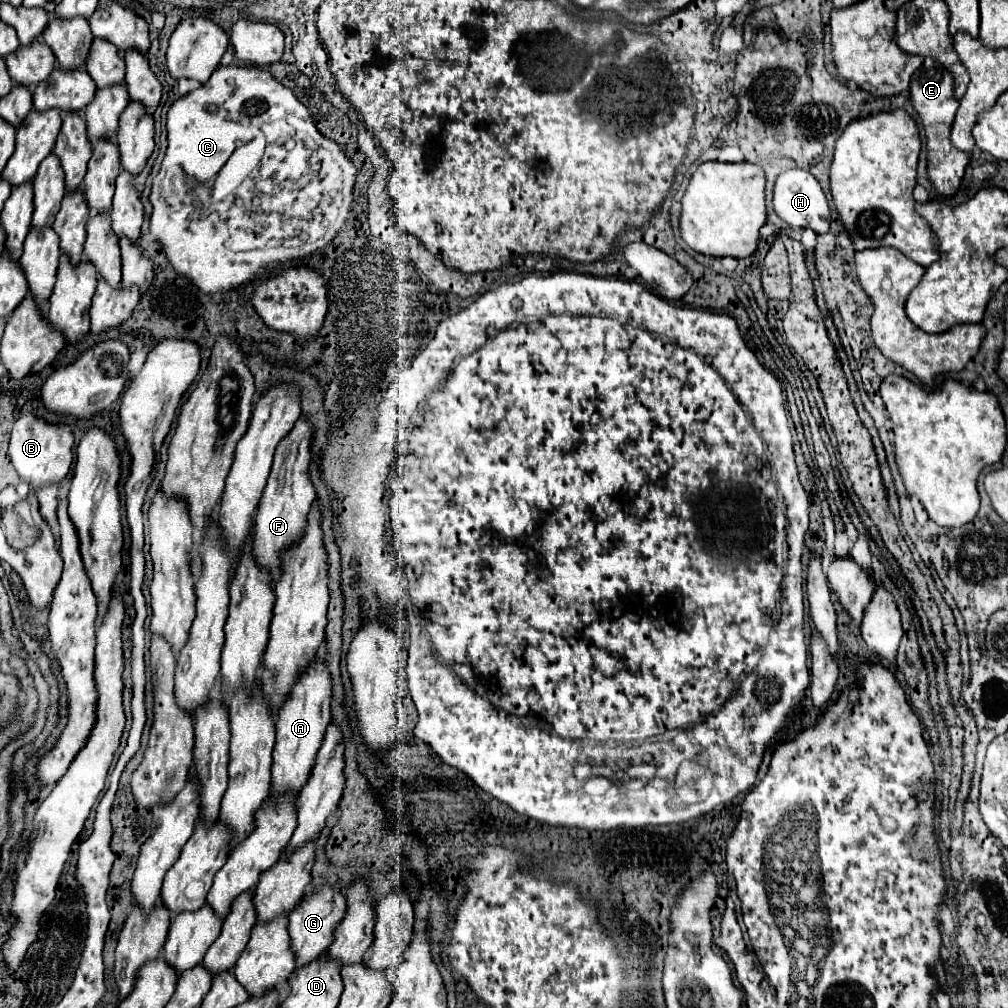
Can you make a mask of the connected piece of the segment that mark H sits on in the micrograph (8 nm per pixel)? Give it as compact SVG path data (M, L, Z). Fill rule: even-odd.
M789 169L777 177L775 189L773 189L773 209L791 229L809 227L815 233L825 233L829 229L831 211L829 211L827 199L821 191L821 185L817 183L817 179L809 171Z

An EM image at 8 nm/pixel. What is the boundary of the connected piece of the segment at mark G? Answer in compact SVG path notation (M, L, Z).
M329 885L313 893L311 899L299 903L299 907L289 917L289 937L291 937L291 949L295 955L295 967L305 967L305 963L309 965L313 963L313 959L323 957L327 953L327 949L335 939L335 929L339 921L345 919L345 913L347 913L345 897Z

